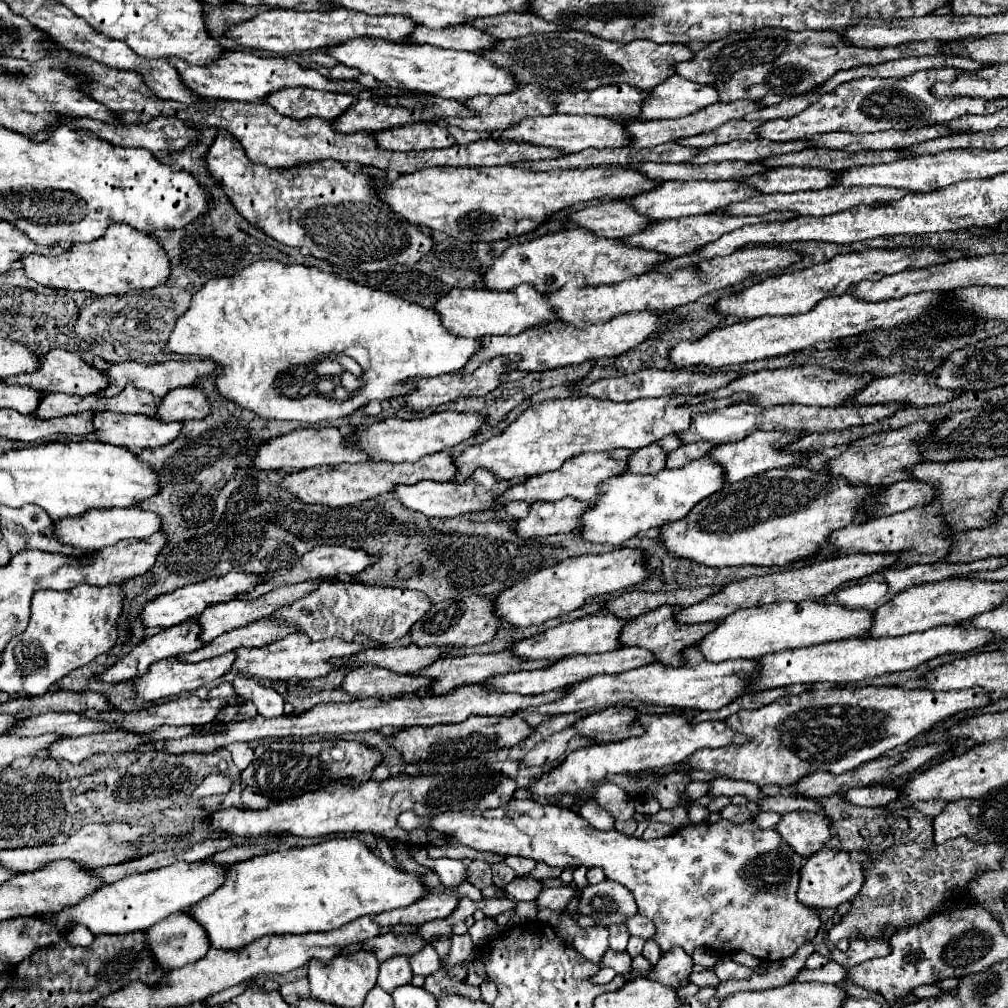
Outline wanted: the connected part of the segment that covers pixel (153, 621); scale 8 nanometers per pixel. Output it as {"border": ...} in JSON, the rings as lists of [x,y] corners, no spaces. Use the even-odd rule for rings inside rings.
{"border":[[[227,573],[225,577],[209,577],[207,581],[185,585],[181,589],[175,589],[173,593],[165,593],[165,595],[155,597],[153,601],[147,601],[143,605],[143,611],[139,613],[139,619],[145,627],[153,627],[153,629],[173,627],[173,625],[183,623],[189,617],[197,617],[197,613],[201,613],[201,609],[205,609],[205,605],[231,601],[237,595],[251,591],[259,581],[261,581],[261,577],[253,577],[253,575],[245,575],[245,573]]]}

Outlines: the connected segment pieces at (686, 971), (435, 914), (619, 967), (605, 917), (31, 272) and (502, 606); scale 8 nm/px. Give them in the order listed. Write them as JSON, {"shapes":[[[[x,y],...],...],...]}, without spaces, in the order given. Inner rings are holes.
{"shapes":[[[[675,949],[673,953],[663,953],[659,963],[645,977],[651,981],[659,981],[661,985],[669,985],[669,989],[677,989],[681,981],[691,975],[691,963],[691,957],[683,949]]],[[[427,893],[423,899],[411,903],[409,907],[391,909],[391,911],[383,911],[383,913],[375,915],[373,917],[373,923],[377,923],[379,927],[391,927],[395,923],[421,925],[421,923],[433,921],[433,919],[447,917],[457,907],[457,901],[459,899],[455,895]]],[[[607,949],[607,952],[603,955],[599,967],[601,969],[611,967],[615,973],[627,973],[627,971],[633,973],[635,971],[633,965],[631,965],[631,957],[627,953],[613,953],[611,949]]],[[[605,879],[603,883],[589,885],[581,893],[579,915],[589,915],[595,919],[595,925],[609,927],[625,923],[637,913],[633,895],[623,885]]],[[[111,221],[105,235],[89,243],[71,243],[63,255],[23,255],[23,271],[29,279],[51,289],[71,289],[89,291],[95,295],[121,295],[131,289],[149,289],[153,285],[165,283],[169,277],[169,261],[153,241],[151,235],[137,233],[137,229]]],[[[615,549],[601,555],[581,555],[565,559],[553,567],[545,567],[531,577],[507,587],[501,593],[495,593],[493,611],[501,621],[507,621],[515,627],[541,625],[547,619],[565,615],[573,609],[579,609],[587,597],[597,597],[627,589],[637,581],[649,577],[649,569],[643,565],[643,557],[635,549]]]]}

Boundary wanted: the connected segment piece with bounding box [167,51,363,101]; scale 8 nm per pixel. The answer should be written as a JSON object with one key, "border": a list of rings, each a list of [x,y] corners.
{"border":[[[223,51],[209,65],[191,65],[191,63],[185,63],[177,57],[169,57],[167,61],[177,69],[183,85],[203,99],[263,101],[263,97],[267,93],[273,93],[273,91],[285,89],[285,87],[311,87],[311,89],[341,91],[341,93],[351,91],[351,89],[363,89],[357,81],[333,81],[333,79],[323,77],[321,73],[299,67],[291,59],[257,57],[255,53],[249,53],[249,51]]]}

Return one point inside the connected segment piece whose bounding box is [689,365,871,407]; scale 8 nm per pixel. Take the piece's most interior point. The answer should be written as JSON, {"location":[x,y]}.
{"location":[797,384]}

